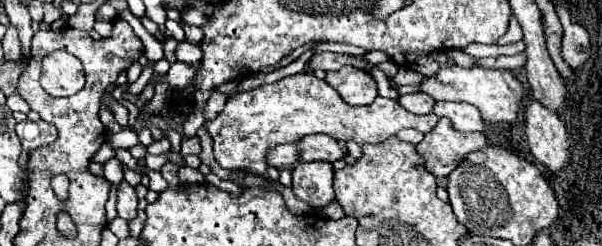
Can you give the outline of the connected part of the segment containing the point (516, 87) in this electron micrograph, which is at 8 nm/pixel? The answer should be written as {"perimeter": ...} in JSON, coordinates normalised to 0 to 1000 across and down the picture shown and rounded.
{"perimeter":[[[736,268],[726,309],[706,317],[699,333],[703,374],[709,374],[723,407],[743,415],[776,415],[796,439],[806,496],[842,496],[855,504],[865,439],[865,407],[872,382],[869,341],[846,293],[832,276],[762,276],[762,268]]]}

